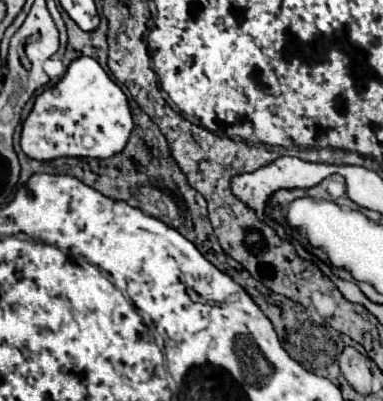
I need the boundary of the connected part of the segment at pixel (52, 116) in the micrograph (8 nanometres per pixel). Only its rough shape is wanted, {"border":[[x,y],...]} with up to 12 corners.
{"border":[[92,57],[36,97],[20,147],[106,159],[134,123]]}

